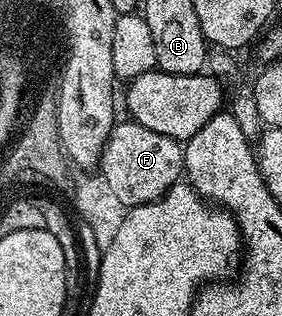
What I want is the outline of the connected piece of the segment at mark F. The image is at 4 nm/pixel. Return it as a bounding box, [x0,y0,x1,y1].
[100,122,184,209]

